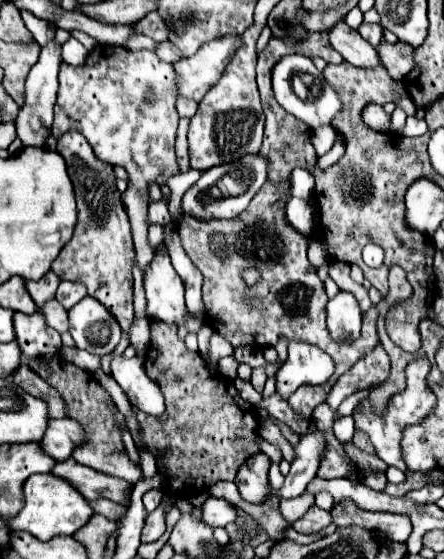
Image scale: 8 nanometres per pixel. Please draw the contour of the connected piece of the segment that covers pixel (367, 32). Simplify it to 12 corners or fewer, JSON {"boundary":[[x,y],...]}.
{"boundary":[[363,22],[359,34],[371,44],[379,46],[383,28],[379,24]]}

